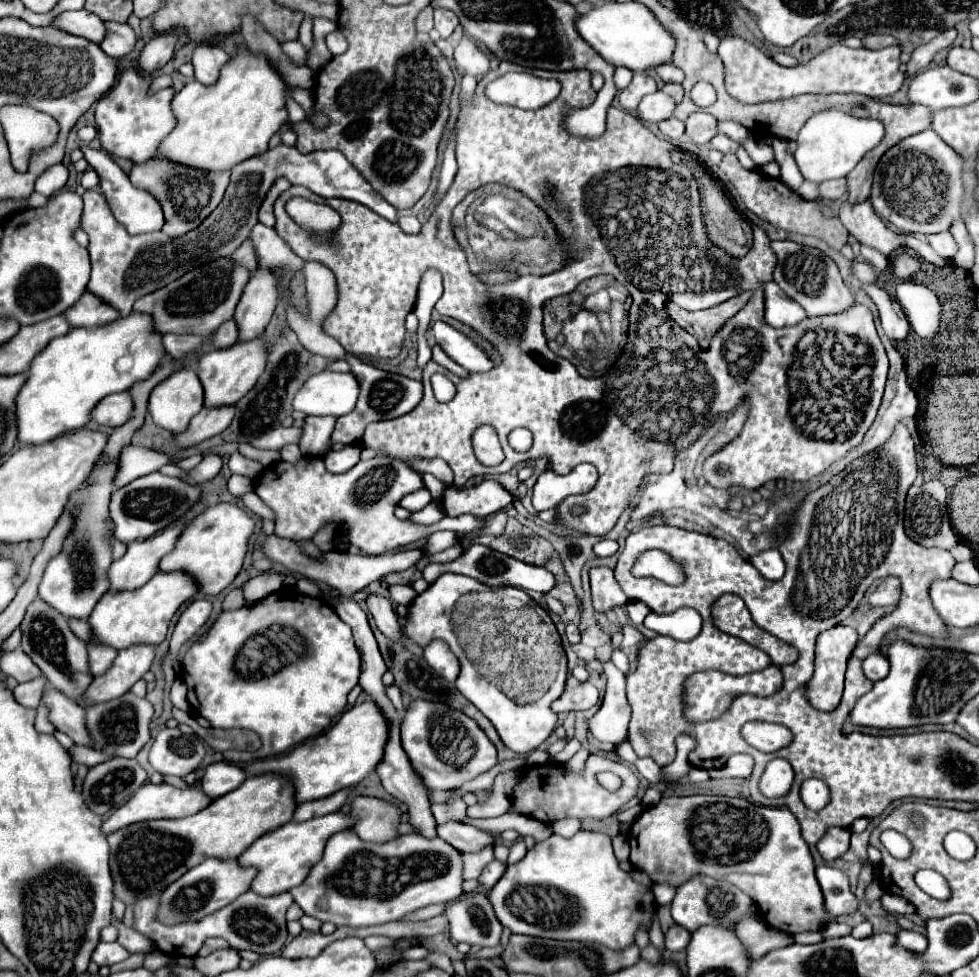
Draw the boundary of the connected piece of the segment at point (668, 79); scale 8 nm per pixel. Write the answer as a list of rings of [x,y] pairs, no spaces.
[[[673,63],[659,65],[655,71],[665,83],[683,83],[683,79],[685,79],[685,73],[681,69],[677,69]]]

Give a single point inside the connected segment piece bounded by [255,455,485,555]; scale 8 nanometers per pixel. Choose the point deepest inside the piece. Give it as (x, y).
(304, 496)

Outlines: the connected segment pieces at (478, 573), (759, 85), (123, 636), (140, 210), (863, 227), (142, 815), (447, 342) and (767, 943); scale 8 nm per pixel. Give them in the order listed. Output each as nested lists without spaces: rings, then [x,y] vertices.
[[[473,543],[459,559],[455,559],[453,563],[429,563],[425,569],[423,569],[423,579],[427,583],[433,583],[439,575],[443,575],[445,571],[451,571],[451,573],[461,573],[461,575],[467,575],[467,577],[473,577],[485,585],[511,585],[511,587],[521,587],[521,589],[531,589],[531,591],[541,591],[541,593],[549,593],[553,589],[553,573],[547,571],[545,567],[539,567],[539,565],[531,565],[531,563],[525,563],[525,561],[517,561],[513,557],[507,557],[505,553],[497,553],[493,551],[491,547],[485,547],[485,545],[479,545],[479,543]]]
[[[723,37],[719,45],[719,57],[725,65],[725,87],[731,97],[743,103],[779,101],[803,93],[859,93],[871,99],[887,99],[895,95],[905,75],[899,69],[899,47],[885,47],[879,51],[851,49],[847,45],[833,45],[819,53],[809,63],[797,67],[781,67],[771,57],[761,53],[755,45],[739,37]]]
[[[157,573],[143,587],[121,593],[105,593],[89,615],[91,639],[89,643],[109,645],[117,651],[131,645],[159,645],[169,629],[177,609],[197,593],[195,581],[185,573]]]
[[[83,145],[81,147],[87,163],[99,173],[99,179],[101,179],[101,189],[103,189],[103,195],[107,197],[107,203],[115,215],[115,219],[125,225],[125,229],[131,233],[131,235],[139,235],[139,233],[151,233],[151,231],[161,231],[163,227],[163,211],[161,211],[161,205],[157,203],[157,199],[153,199],[147,191],[135,187],[129,177],[123,173],[123,169],[103,151],[103,149],[93,149],[93,147],[87,147]]]
[[[863,201],[863,203],[857,203],[857,205],[843,203],[841,211],[839,211],[839,219],[845,225],[845,229],[861,245],[875,247],[885,257],[889,257],[899,247],[907,247],[907,249],[915,251],[919,257],[923,257],[925,261],[929,261],[929,263],[933,263],[937,267],[945,267],[945,265],[951,263],[949,259],[939,257],[929,247],[929,243],[925,243],[925,241],[921,241],[921,239],[917,239],[913,235],[899,235],[899,233],[887,229],[885,223],[875,215],[869,201]]]
[[[145,783],[129,801],[125,801],[125,805],[121,805],[109,819],[103,821],[101,825],[101,833],[103,835],[111,835],[127,825],[139,823],[139,821],[149,821],[149,819],[181,819],[181,817],[189,817],[193,813],[199,813],[201,809],[205,809],[209,805],[209,799],[197,789],[197,787],[185,787],[185,789],[177,789],[173,785],[161,783],[161,785],[153,785],[153,783]]]
[[[433,321],[429,325],[431,335],[435,337],[437,345],[441,345],[441,349],[455,361],[459,363],[463,369],[467,369],[469,373],[481,373],[481,371],[489,371],[493,367],[493,363],[489,361],[489,357],[463,333],[455,331],[453,327],[449,327],[443,321]]]
[[[749,917],[745,921],[741,921],[741,923],[737,923],[735,933],[741,939],[749,959],[759,959],[771,949],[785,947],[785,945],[793,943],[791,935],[781,933],[781,931],[777,931],[777,929],[761,923],[761,921],[749,919]]]

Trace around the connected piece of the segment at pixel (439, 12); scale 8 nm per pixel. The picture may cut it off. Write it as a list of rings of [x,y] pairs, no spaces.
[[[435,9],[435,29],[441,33],[441,37],[449,37],[453,33],[453,29],[459,25],[459,19],[453,11],[445,11],[445,9]]]

